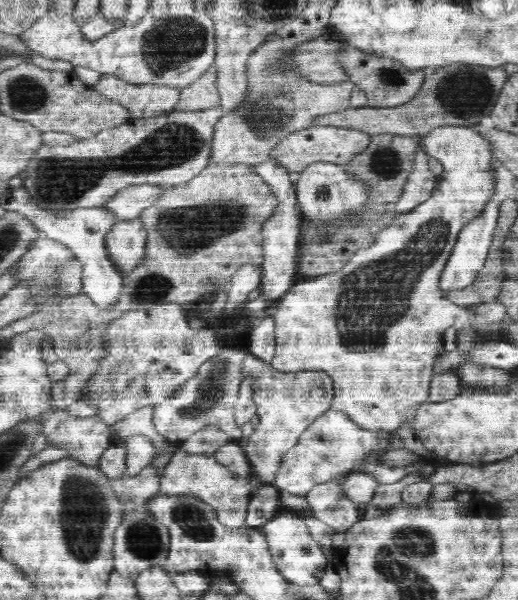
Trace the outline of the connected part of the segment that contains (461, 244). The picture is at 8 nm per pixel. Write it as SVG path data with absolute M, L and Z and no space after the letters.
M493 196L482 217L471 222L467 228L461 231L440 282L440 287L446 292L447 296L471 286L478 279L479 272L483 270L493 244L494 232L499 218L500 208L499 204L495 202L497 202L497 197Z

